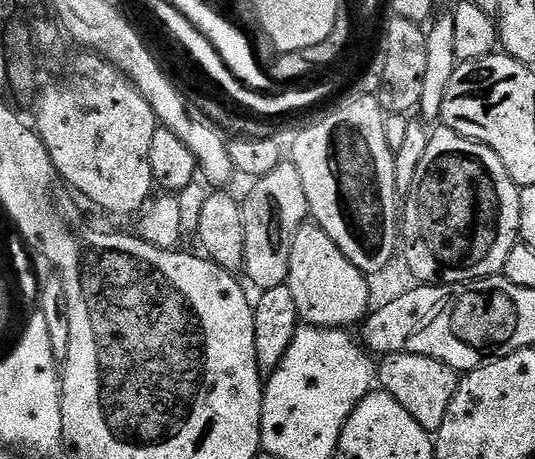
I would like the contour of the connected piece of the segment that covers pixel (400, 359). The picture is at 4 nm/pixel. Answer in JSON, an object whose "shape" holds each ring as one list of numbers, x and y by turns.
{"shape":[[393,352,391,356,381,357,376,368,376,380,381,391,392,394,392,398,396,398,396,402,400,402,400,406,404,406,404,410,408,410,408,414,412,414,412,418,416,418,416,422,431,434,440,430,444,414,448,414,448,406,458,389,459,379,459,373,444,362,420,354]]}

